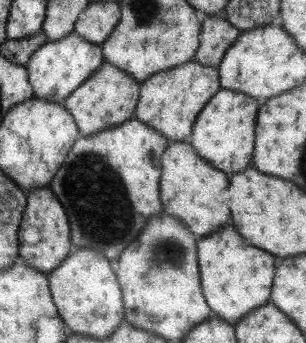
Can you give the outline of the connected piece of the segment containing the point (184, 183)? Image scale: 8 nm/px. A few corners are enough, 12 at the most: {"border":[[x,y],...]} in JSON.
{"border":[[187,141],[161,155],[163,211],[195,235],[229,223],[229,177]]}

